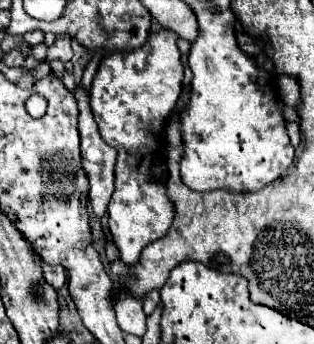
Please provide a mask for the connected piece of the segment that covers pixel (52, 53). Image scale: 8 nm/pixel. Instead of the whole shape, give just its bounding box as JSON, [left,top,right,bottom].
[46,38,72,62]

